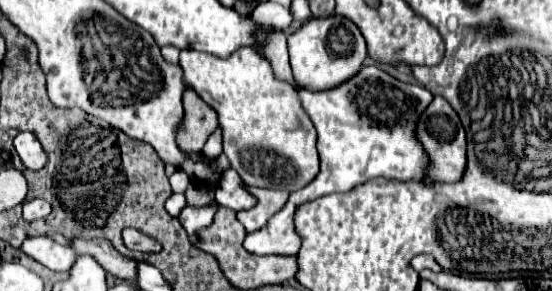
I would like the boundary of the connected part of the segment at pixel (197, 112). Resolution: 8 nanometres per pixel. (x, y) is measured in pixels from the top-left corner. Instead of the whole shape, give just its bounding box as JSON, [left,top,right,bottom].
[179,86,217,150]

